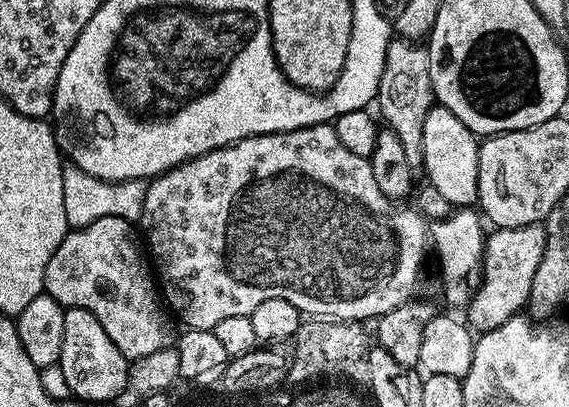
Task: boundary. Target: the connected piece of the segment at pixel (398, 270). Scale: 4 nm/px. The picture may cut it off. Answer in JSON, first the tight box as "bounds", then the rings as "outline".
{"bounds":[138,124,425,329],"outline":[[[335,124],[247,137],[234,142],[233,145],[211,149],[206,155],[198,155],[161,177],[153,177],[147,182],[147,186],[138,229],[150,254],[162,300],[171,316],[179,324],[181,321],[184,329],[213,329],[218,327],[218,323],[222,323],[222,319],[230,319],[234,315],[251,317],[254,307],[258,307],[258,303],[264,302],[265,299],[286,299],[286,303],[294,303],[294,307],[298,307],[301,314],[311,315],[316,319],[361,323],[378,319],[394,311],[399,305],[406,305],[413,300],[415,293],[412,292],[420,281],[420,260],[424,257],[425,218],[421,217],[415,208],[401,207],[386,195],[382,195],[378,183],[374,183],[371,160],[346,151],[346,147],[338,143]]]}

